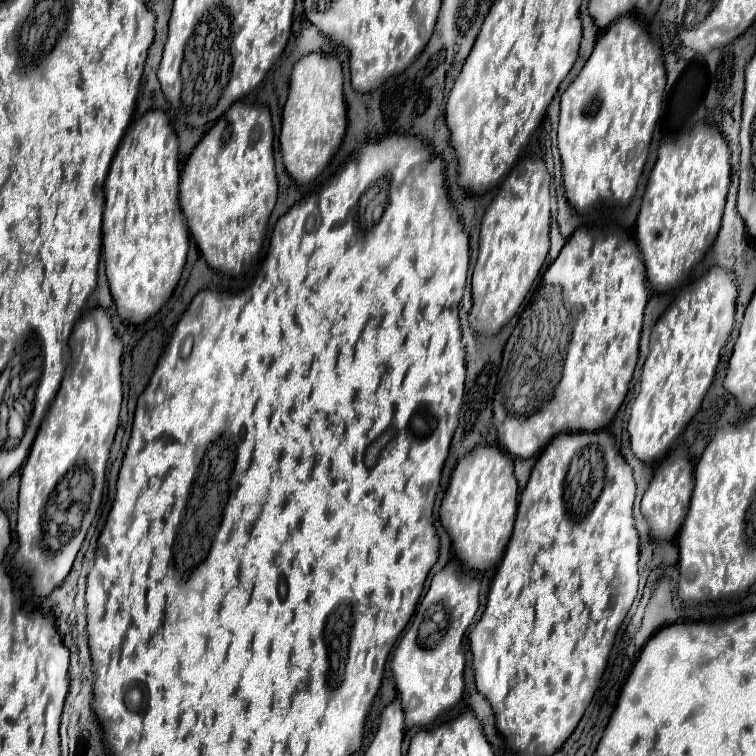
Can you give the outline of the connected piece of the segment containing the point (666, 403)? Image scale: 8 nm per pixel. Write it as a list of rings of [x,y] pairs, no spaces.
[[[712,267],[690,285],[690,289],[684,289],[652,327],[650,355],[644,363],[640,393],[628,421],[630,449],[640,461],[654,463],[662,459],[668,453],[670,443],[686,429],[688,421],[700,409],[714,379],[720,351],[728,343],[734,327],[736,295],[736,277],[722,267]]]

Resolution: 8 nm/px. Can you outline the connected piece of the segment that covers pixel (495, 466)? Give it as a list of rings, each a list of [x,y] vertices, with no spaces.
[[[478,445],[458,461],[440,505],[440,521],[448,535],[452,535],[456,557],[470,569],[484,571],[492,565],[496,567],[502,559],[516,519],[516,497],[514,463],[500,447]]]

